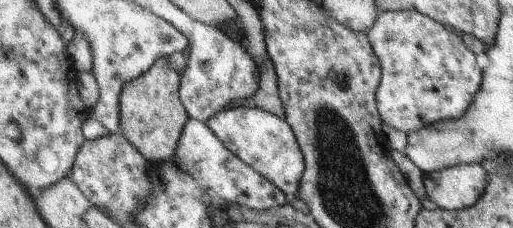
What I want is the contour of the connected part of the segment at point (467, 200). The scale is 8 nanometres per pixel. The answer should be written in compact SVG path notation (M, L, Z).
M480 163L456 165L438 173L423 176L425 189L432 202L440 209L459 211L474 206L484 188L488 173Z

